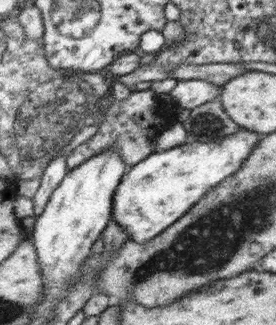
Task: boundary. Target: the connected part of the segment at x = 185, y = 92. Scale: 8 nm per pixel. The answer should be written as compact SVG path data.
M180 80L169 92L169 96L174 106L190 110L211 101L220 93L219 85L205 80Z

